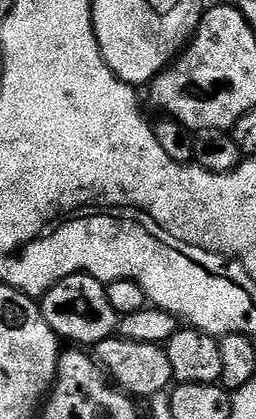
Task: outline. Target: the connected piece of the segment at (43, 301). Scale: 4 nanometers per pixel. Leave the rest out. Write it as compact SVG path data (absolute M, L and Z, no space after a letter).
M85 273L66 276L66 280L54 284L54 288L47 290L43 298L39 299L39 303L40 311L46 316L46 324L50 324L50 328L56 333L57 338L80 348L95 348L102 340L113 337L117 333L121 320L121 315L116 314L110 305L107 285Z

